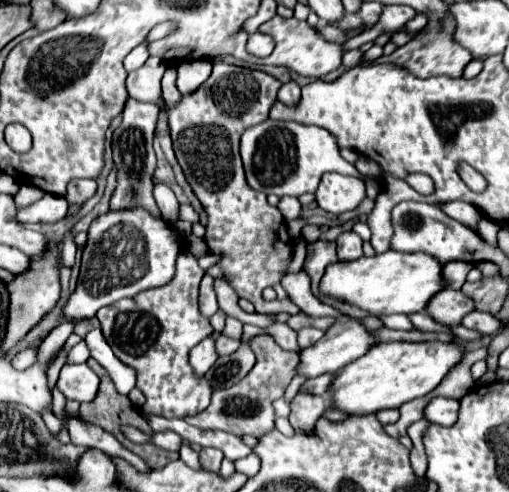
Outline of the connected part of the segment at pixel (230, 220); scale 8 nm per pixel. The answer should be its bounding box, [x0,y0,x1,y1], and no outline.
[166,62,300,315]

